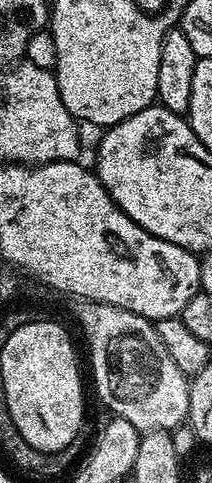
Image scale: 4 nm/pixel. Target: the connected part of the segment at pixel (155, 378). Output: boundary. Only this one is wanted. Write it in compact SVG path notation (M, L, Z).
M83 301L80 306L79 325L83 328L83 337L91 352L91 373L95 376L95 389L100 399L112 409L110 412L133 423L140 434L175 431L179 424L182 426L189 411L191 386L181 367L173 363L173 355L169 355L165 343L161 343L161 335L157 335L154 324L133 311L125 311L109 303Z

